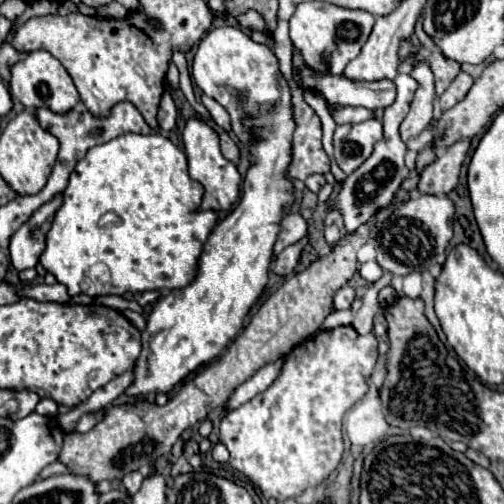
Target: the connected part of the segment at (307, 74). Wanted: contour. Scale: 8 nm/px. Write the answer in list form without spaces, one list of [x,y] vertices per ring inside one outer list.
[[[294,51],[292,63],[294,67],[302,69],[304,85],[324,95],[328,103],[366,107],[366,109],[386,109],[396,99],[396,85],[390,79],[366,83],[366,81],[350,81],[346,77],[332,77],[332,75],[318,77],[310,69],[306,69],[298,51]]]

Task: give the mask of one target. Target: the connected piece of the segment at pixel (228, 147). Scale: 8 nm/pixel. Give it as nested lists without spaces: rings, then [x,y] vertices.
[[[216,127],[216,131],[218,131],[218,135],[220,135],[220,145],[222,145],[224,157],[226,157],[228,161],[232,161],[234,165],[238,165],[238,161],[240,161],[240,149],[238,149],[238,145],[230,139],[230,135],[228,135],[224,129]]]

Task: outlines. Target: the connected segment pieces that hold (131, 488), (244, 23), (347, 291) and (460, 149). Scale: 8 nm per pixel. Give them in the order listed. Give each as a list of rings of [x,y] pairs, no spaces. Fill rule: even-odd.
[[[134,471],[134,473],[128,473],[124,479],[122,479],[122,483],[124,483],[124,487],[128,489],[128,493],[130,495],[134,495],[138,489],[140,489],[140,485],[142,485],[142,481],[144,481],[144,475],[140,473],[140,471]]]
[[[248,9],[246,13],[242,13],[242,15],[238,17],[238,23],[240,23],[240,27],[246,29],[246,31],[264,31],[264,19],[262,19],[262,15],[260,15],[258,11],[254,11],[254,9]]]
[[[344,285],[344,287],[341,288],[338,289],[338,293],[337,291],[335,293],[334,307],[336,307],[336,309],[350,309],[350,305],[352,305],[352,301],[354,301],[354,297],[356,297],[356,291],[354,291],[354,287],[350,287],[350,285]]]
[[[460,139],[454,145],[442,149],[438,159],[424,169],[418,183],[418,191],[430,195],[448,195],[458,185],[462,161],[466,159],[468,149],[470,139]]]

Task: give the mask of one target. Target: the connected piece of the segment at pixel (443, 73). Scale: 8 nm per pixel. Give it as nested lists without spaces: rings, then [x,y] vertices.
[[[432,51],[428,55],[428,65],[434,73],[436,79],[436,93],[442,95],[442,91],[456,79],[456,75],[460,73],[460,63],[452,61],[452,59],[444,59],[444,55],[440,55],[440,51]]]

